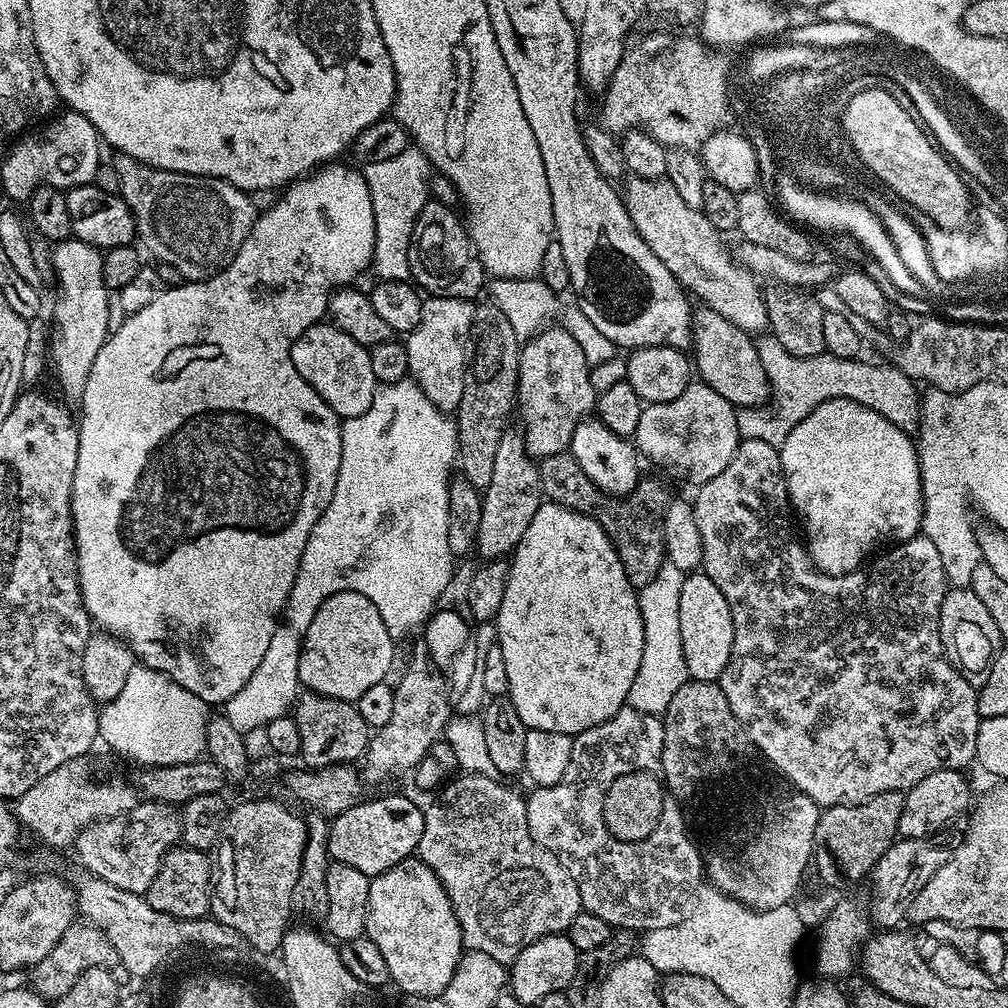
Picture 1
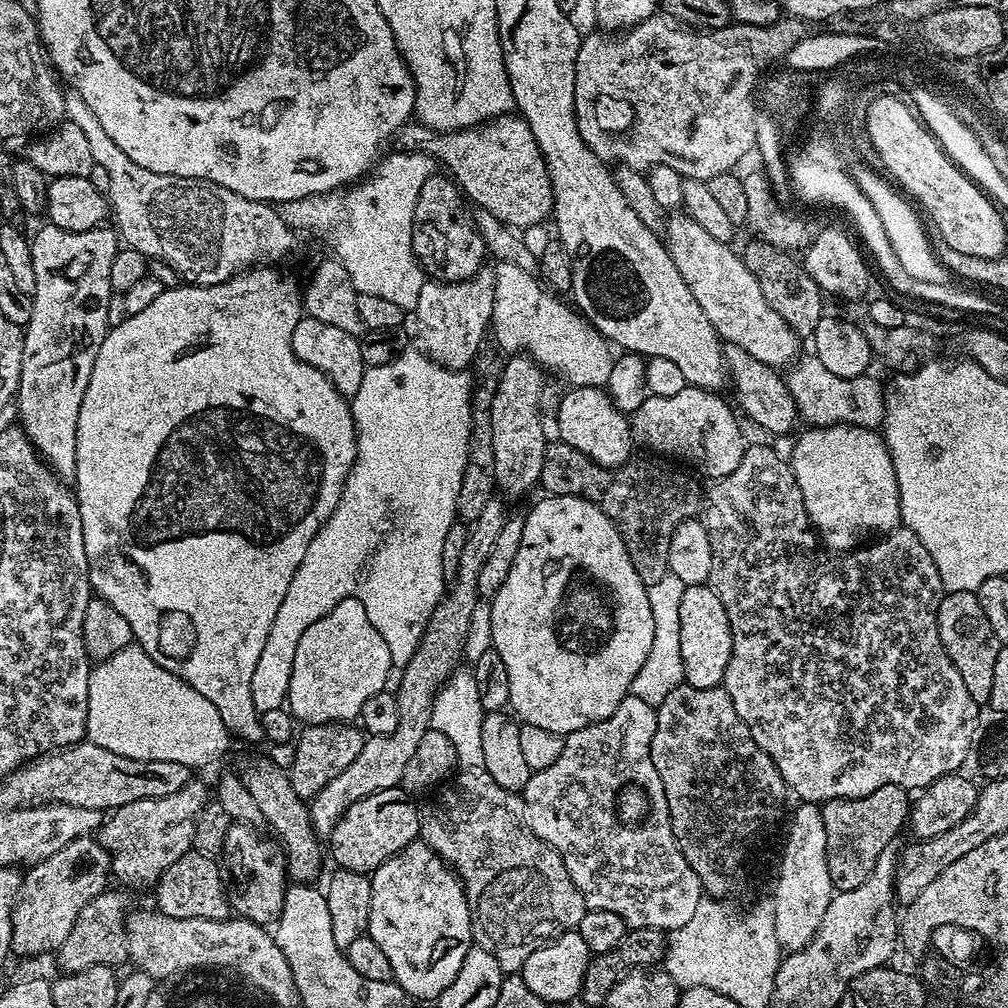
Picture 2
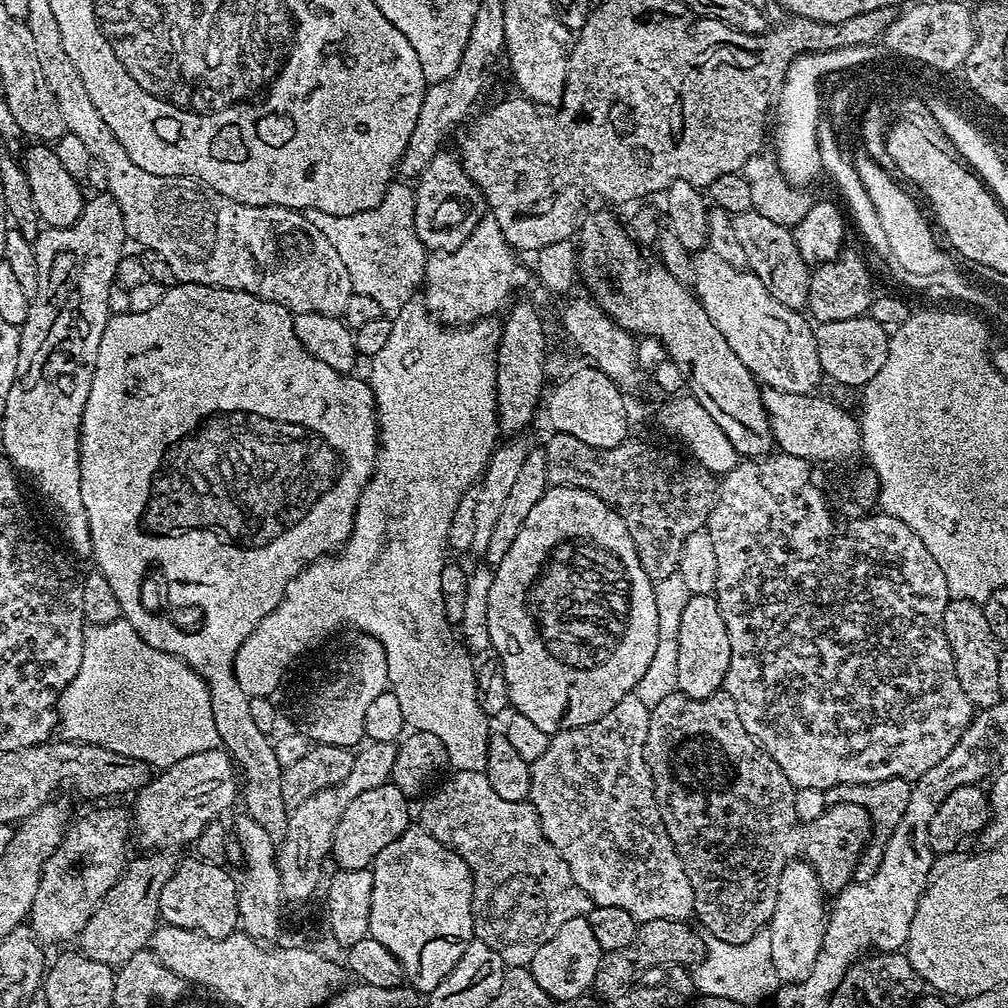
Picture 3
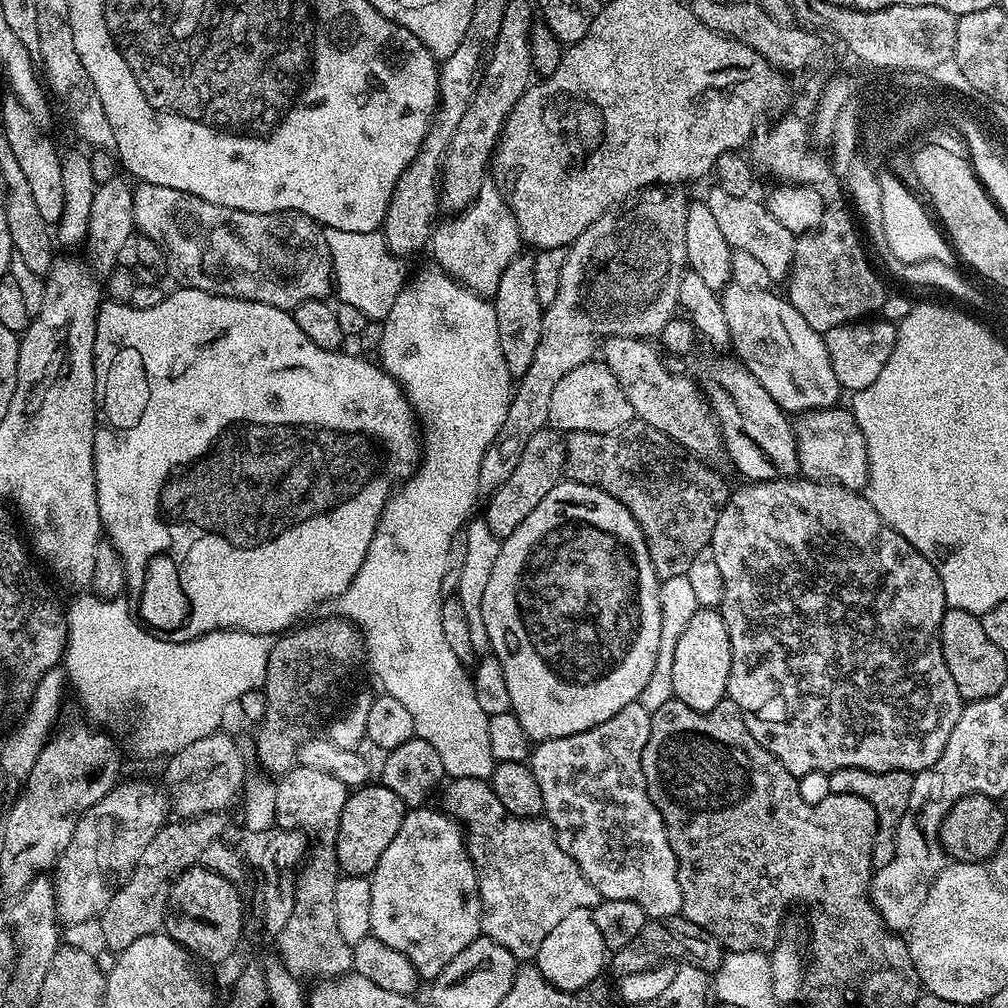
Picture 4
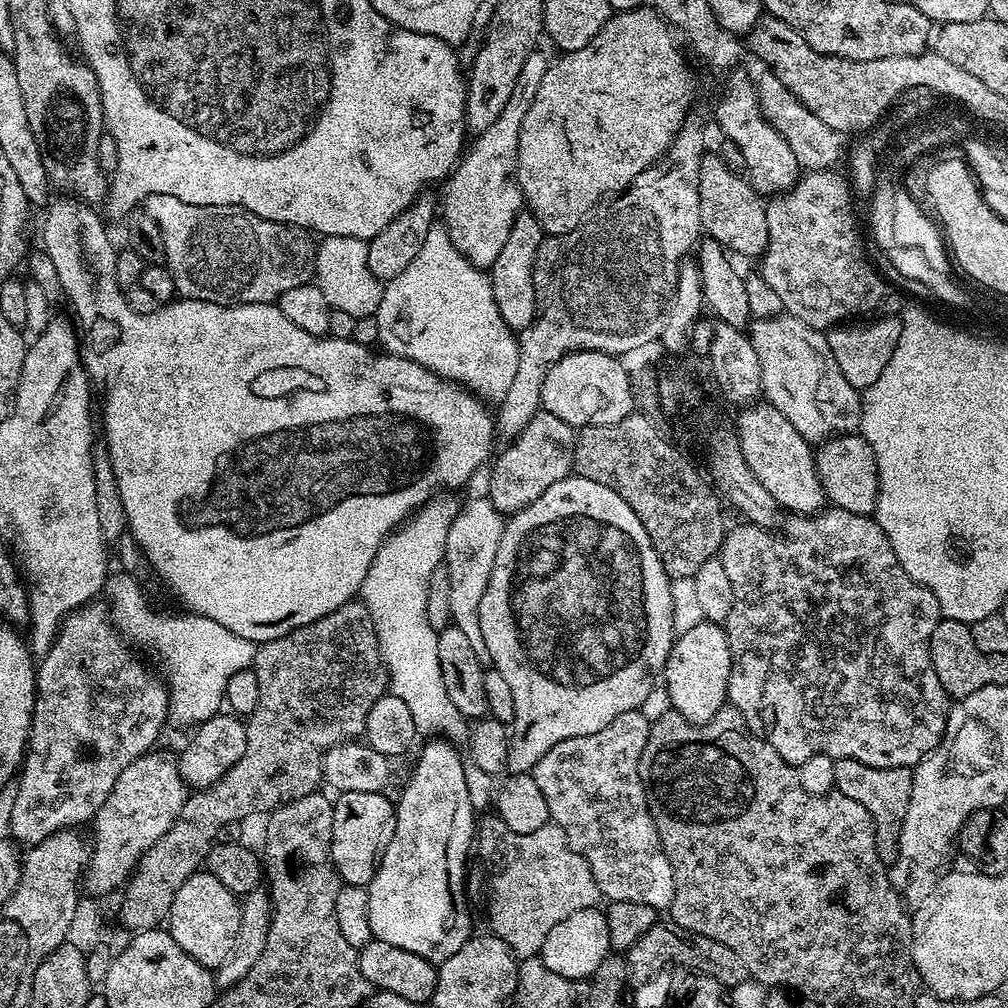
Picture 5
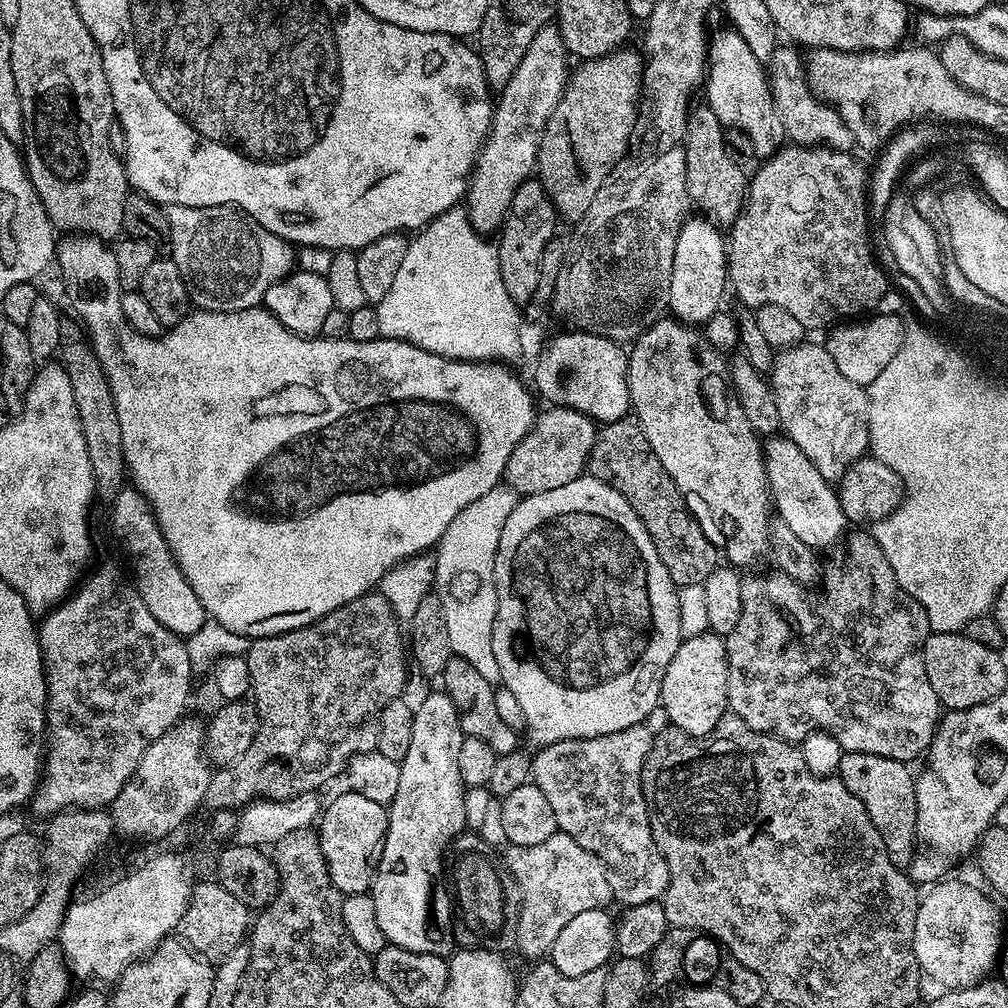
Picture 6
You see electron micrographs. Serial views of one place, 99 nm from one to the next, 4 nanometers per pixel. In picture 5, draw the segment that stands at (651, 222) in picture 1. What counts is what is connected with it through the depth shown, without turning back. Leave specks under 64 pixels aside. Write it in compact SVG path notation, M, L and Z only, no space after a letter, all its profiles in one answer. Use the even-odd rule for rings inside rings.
M779 314L768 319L753 319L750 324L750 337L754 351L758 354L761 367L762 396L772 404L806 438L808 443L816 446L833 436L852 434L860 427L861 393L846 380L842 370L835 362L827 335L821 329L812 328L797 316Z

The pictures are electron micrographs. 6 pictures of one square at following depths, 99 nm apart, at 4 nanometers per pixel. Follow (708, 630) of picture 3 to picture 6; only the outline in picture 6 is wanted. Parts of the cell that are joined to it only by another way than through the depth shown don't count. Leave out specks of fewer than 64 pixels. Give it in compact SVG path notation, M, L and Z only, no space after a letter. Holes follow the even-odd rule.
M709 630L689 640L681 639L674 658L666 664L659 707L668 715L667 723L691 736L705 736L718 726L728 708L728 659L725 637Z

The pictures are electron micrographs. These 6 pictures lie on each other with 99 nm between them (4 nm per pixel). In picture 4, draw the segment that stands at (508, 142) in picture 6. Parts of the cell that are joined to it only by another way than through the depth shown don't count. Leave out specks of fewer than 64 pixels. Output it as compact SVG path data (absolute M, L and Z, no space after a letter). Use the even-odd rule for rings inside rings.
M490 180L484 181L475 200L455 214L447 217L445 224L433 227L430 239L432 256L444 272L449 272L460 284L465 284L480 296L495 297L502 270L518 255L522 248L520 228L516 225L503 192Z

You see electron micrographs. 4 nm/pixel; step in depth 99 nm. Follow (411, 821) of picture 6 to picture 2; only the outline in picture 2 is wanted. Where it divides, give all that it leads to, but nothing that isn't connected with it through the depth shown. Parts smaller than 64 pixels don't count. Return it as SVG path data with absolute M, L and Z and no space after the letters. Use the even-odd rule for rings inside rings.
M417 838L398 854L394 854L376 871L371 873L372 893L370 894L370 918L366 935L378 942L378 947L386 954L390 962L392 980L413 1001L435 1001L454 982L458 969L462 967L462 958L472 947L472 923L470 906L456 871L436 853L429 844Z

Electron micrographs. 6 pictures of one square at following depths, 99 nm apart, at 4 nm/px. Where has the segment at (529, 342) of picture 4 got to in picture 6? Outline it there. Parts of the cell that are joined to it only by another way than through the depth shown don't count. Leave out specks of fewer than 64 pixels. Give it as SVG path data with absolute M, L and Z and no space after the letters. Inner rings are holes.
M529 178L522 182L508 207L508 215L504 217L504 223L498 232L500 240L496 244L502 284L506 286L506 294L510 294L510 298L518 305L530 302L534 289L538 287L542 250L546 250L546 242L557 235L556 220L558 221L556 207L548 199L548 192L539 179Z

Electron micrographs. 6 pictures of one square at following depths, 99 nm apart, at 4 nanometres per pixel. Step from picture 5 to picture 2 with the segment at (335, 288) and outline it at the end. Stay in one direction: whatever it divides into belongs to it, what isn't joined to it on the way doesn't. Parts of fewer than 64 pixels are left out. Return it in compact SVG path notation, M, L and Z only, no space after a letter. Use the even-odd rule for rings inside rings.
M415 151L387 153L368 176L346 191L279 200L273 205L275 214L286 225L298 232L308 230L330 246L358 294L384 298L405 312L415 311L426 279L413 254L413 218L419 191L436 167L430 155Z

